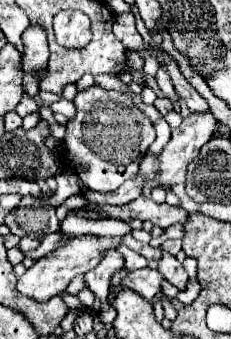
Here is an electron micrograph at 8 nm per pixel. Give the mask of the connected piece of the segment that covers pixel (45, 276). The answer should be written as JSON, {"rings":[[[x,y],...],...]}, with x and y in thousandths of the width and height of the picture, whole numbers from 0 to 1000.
{"rings":[[[338,696],[338,702],[303,708],[286,726],[208,749],[199,761],[156,767],[156,779],[139,791],[121,791],[95,820],[78,820],[78,861],[113,867],[121,879],[139,879],[156,891],[208,891],[216,879],[268,867],[320,814],[372,808],[381,796],[398,796],[398,785],[416,785],[416,773],[433,773],[433,749],[450,749],[450,737],[476,737],[511,720],[519,720],[519,702]]]}

